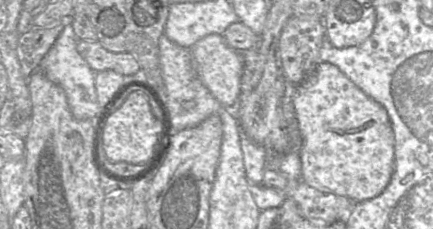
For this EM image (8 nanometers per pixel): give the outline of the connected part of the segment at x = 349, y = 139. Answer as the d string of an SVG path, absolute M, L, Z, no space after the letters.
M329 62L319 63L306 80L295 87L292 102L301 135L299 154L302 181L320 191L355 202L380 195L390 182L394 170L394 136L385 108Z

